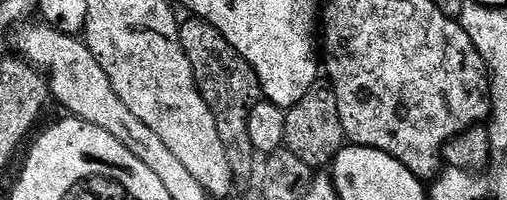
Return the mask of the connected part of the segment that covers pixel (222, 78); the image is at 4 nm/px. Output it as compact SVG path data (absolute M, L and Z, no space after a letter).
M199 17L184 20L179 26L179 38L189 63L195 66L197 87L215 116L217 131L227 148L231 170L236 178L243 179L250 175L257 160L253 143L249 143L249 111L253 111L255 104L263 97L259 76L251 64L228 43L225 35L221 35L221 31L217 31L217 27L208 21Z

